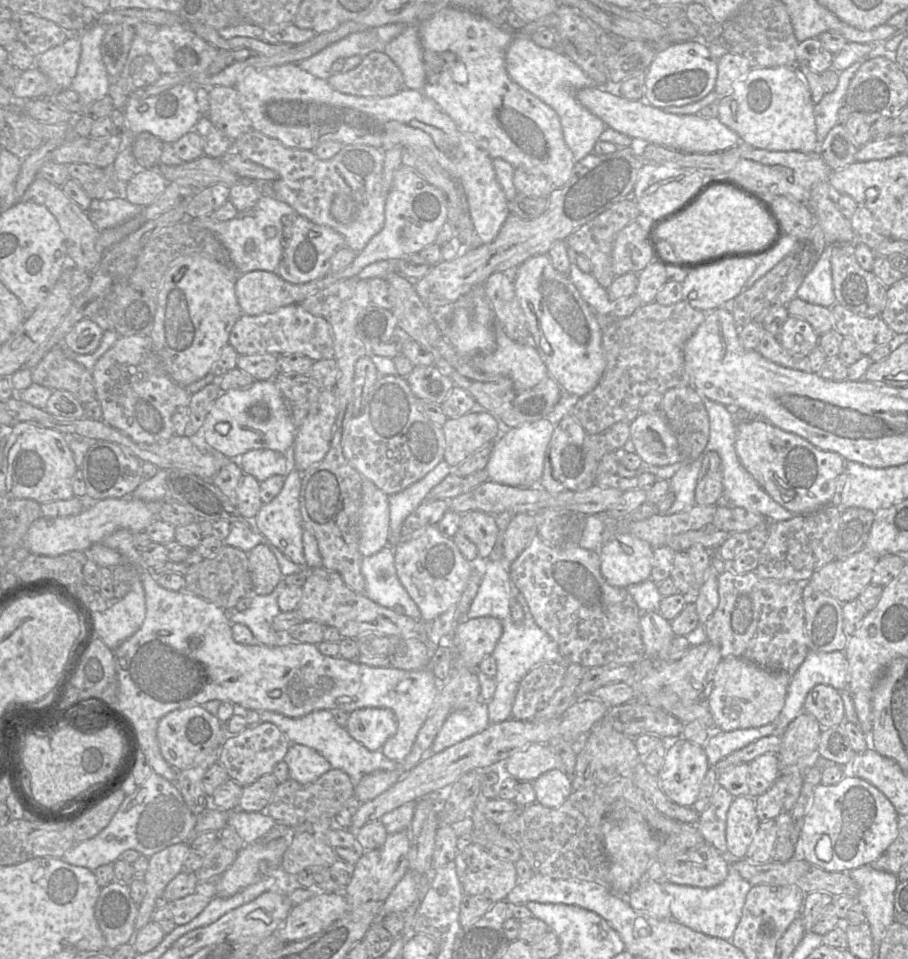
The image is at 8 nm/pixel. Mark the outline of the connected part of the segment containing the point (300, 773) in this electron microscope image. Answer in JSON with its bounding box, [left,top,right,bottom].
[283,743,332,784]

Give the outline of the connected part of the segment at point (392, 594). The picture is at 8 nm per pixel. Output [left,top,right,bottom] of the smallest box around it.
[361,546,421,619]

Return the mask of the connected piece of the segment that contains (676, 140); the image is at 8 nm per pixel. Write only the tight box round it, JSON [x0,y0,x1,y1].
[576,87,741,153]

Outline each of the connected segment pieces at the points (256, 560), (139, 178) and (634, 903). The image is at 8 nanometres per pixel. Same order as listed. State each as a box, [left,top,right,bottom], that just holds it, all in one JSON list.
[[248,545,284,594],[126,167,167,205],[626,881,672,919]]

